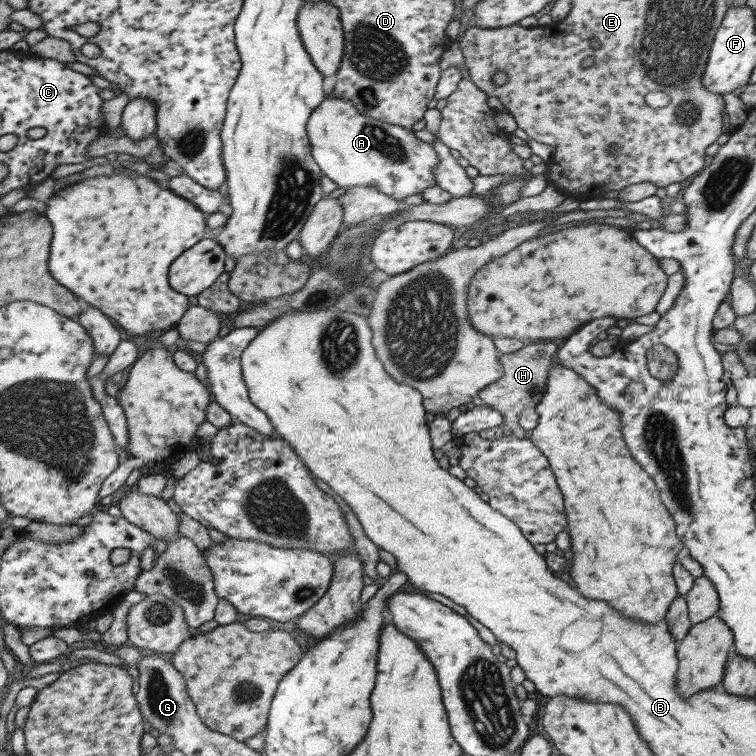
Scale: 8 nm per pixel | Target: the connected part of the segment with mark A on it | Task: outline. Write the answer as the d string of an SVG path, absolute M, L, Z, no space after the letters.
M325 96L305 123L310 153L325 177L337 187L373 185L395 201L435 185L432 169L437 154L432 145L417 139L410 129L361 115L349 99Z

